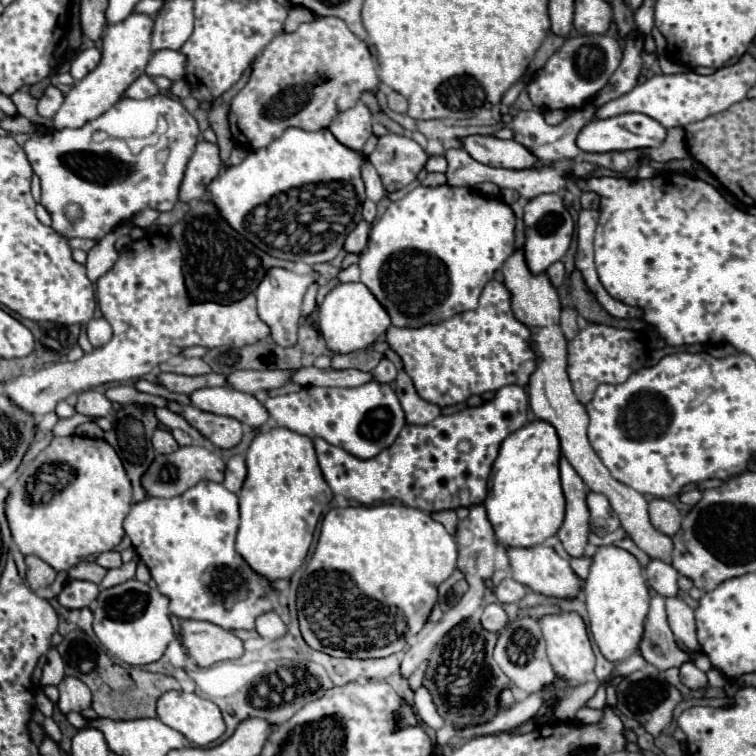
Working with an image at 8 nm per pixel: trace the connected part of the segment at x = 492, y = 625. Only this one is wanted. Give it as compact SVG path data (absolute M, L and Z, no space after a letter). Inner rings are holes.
M494 603L494 605L488 605L486 609L484 609L484 613L482 613L482 625L484 625L484 629L488 629L488 631L502 631L506 625L508 625L508 615L506 615L506 611L502 609L502 605L498 605L498 603Z

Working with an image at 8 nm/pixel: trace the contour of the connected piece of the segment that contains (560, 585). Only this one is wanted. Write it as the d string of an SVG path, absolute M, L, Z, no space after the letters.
M536 545L536 547L528 547L528 549L506 549L508 557L510 557L510 573L512 577L530 587L532 591L546 595L546 597L554 597L554 599L574 599L580 595L582 591L582 579L574 573L574 569L570 567L570 563L566 559L562 559L552 547L548 545Z

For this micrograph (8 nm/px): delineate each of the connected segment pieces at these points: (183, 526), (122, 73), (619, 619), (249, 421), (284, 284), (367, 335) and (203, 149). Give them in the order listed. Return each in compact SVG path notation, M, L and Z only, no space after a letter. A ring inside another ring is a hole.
M200 481L178 497L148 497L132 505L124 531L140 561L150 569L158 591L170 597L170 611L180 619L200 619L222 629L254 629L258 615L272 611L276 593L236 553L238 495L222 483Z
M132 13L132 15L128 15L128 19L108 27L106 37L102 39L102 61L84 79L74 83L74 87L66 95L62 107L54 115L52 125L56 129L84 127L84 123L100 117L116 101L120 101L124 91L132 85L132 81L136 81L144 73L144 67L152 55L150 37L152 37L152 17L150 15Z
M614 545L598 547L592 557L588 579L584 583L584 595L590 617L590 633L600 653L612 663L618 663L636 653L644 635L644 621L650 603L650 591L642 577L638 559Z
M206 387L194 391L190 397L198 409L206 413L234 417L254 429L264 425L270 417L268 409L254 395L236 391L232 387Z
M270 269L262 283L256 289L256 299L258 299L258 317L270 327L272 339L282 345L282 347L292 347L296 345L298 337L298 327L300 327L300 317L302 317L302 297L306 289L316 281L316 273L308 275L298 275L288 269Z
M340 283L326 295L324 303L320 305L318 325L326 341L326 347L338 355L346 355L352 351L372 347L374 341L382 337L392 323L386 309L376 301L368 287L364 287L364 283Z
M200 141L196 145L194 155L188 161L178 199L182 203L190 203L194 199L202 199L206 193L206 187L212 183L212 179L220 173L220 155L218 147L208 141Z

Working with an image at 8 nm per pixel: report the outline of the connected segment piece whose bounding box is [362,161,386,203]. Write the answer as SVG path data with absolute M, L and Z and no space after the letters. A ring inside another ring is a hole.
M368 161L364 163L362 179L364 179L364 185L366 185L366 195L368 195L368 199L372 199L374 203L378 203L380 199L384 199L386 189L384 189L384 185L382 185L382 181L380 181L376 169L374 169Z

